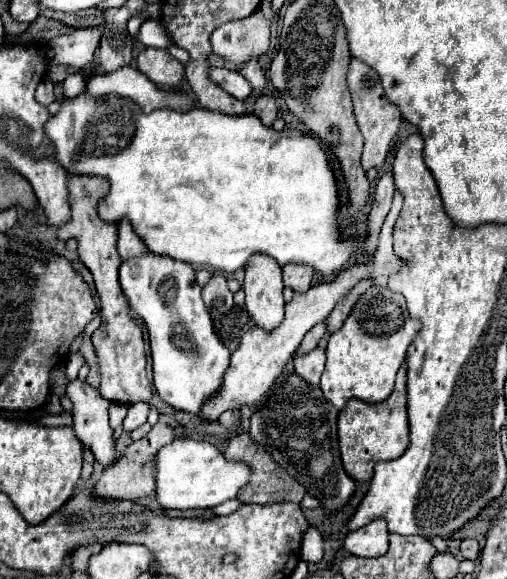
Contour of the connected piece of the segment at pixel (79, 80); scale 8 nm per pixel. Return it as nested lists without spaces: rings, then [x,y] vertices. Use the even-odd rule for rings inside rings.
[[[79,72],[70,74],[70,76],[64,80],[64,96],[66,96],[66,98],[78,96],[82,90],[84,90],[84,78],[80,76]]]

